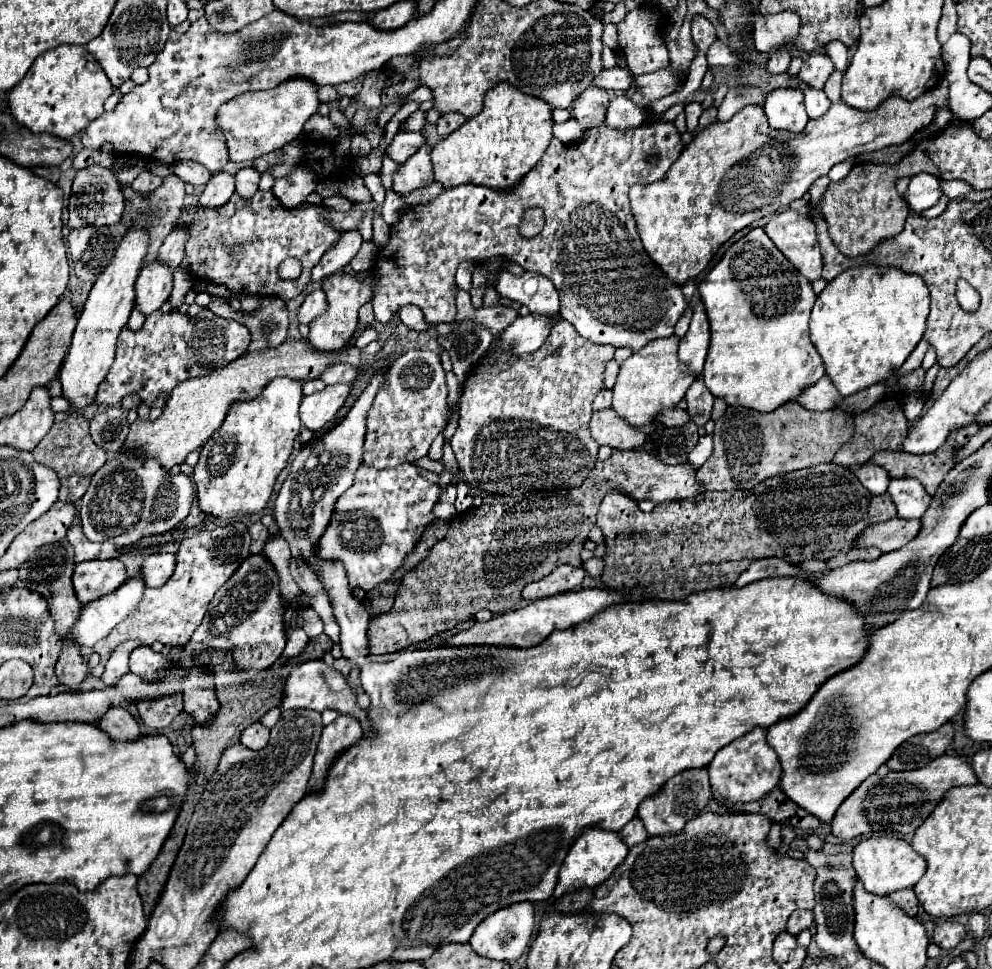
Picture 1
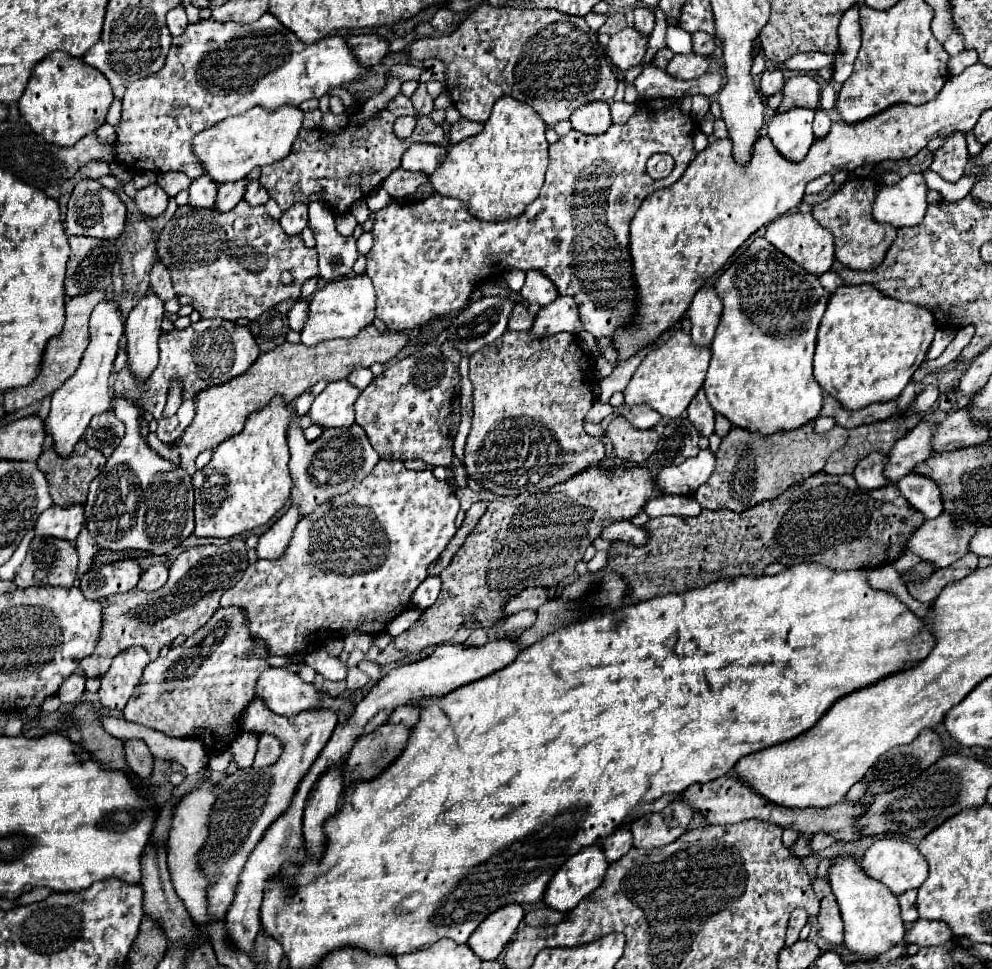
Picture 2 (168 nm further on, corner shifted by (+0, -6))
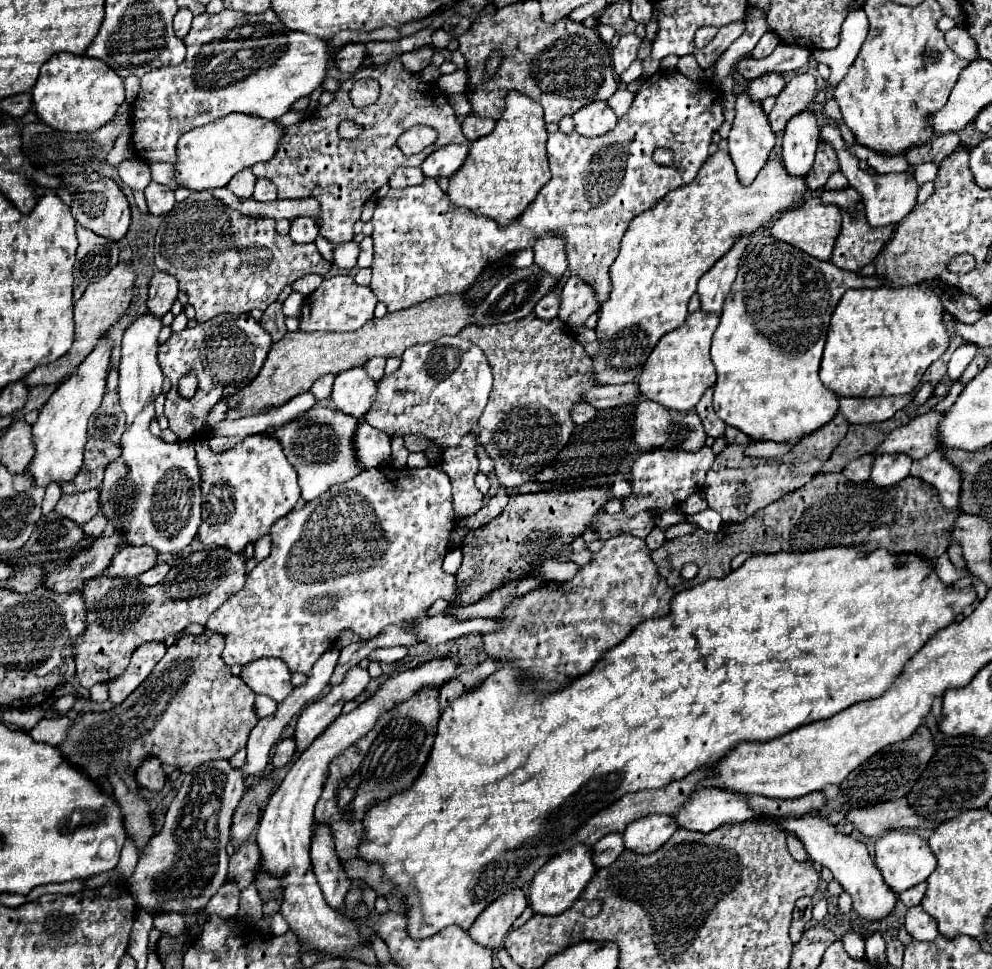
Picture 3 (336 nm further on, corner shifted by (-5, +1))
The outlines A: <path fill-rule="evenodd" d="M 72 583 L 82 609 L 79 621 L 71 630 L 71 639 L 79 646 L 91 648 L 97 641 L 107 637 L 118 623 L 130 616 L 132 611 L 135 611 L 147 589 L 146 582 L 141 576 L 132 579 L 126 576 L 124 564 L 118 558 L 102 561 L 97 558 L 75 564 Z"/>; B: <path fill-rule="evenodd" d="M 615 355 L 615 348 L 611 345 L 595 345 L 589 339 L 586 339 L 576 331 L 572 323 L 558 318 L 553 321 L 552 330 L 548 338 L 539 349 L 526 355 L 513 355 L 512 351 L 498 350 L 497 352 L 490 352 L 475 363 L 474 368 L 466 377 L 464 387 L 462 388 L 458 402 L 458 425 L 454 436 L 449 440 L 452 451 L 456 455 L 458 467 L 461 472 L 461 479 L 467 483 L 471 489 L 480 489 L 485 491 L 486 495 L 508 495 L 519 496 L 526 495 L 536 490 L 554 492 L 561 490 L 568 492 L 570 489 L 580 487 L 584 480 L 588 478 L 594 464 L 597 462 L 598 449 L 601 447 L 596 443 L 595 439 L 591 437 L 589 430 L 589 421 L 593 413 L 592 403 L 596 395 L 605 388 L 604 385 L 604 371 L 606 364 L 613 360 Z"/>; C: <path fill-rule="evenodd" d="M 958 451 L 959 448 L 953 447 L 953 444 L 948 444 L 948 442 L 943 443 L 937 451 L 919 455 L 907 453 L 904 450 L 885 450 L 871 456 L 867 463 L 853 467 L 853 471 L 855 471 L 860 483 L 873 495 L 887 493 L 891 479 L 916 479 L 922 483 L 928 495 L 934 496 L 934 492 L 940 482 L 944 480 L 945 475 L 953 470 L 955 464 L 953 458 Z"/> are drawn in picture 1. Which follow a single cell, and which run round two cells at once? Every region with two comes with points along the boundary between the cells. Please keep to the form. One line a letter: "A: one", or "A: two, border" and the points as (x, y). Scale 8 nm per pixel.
A: two, border (128, 578), (108, 594), (87, 602), (82, 606)
B: one
C: two, border (867, 461), (877, 463), (891, 478)

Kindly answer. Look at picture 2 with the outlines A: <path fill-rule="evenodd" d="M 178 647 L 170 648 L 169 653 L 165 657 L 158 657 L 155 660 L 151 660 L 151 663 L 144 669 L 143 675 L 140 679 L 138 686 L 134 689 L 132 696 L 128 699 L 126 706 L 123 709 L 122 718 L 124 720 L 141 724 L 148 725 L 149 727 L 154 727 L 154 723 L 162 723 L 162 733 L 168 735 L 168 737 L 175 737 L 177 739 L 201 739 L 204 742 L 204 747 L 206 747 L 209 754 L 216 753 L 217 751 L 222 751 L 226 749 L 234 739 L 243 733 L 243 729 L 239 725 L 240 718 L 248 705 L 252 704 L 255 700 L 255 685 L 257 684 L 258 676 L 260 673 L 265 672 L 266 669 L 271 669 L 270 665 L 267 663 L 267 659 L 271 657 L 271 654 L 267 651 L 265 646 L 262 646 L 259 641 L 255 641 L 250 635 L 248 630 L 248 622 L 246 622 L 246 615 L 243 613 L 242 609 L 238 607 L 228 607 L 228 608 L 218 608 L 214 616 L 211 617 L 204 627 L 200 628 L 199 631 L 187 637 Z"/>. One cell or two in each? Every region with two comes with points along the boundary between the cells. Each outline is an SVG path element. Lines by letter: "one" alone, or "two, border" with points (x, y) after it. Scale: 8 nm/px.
A: one

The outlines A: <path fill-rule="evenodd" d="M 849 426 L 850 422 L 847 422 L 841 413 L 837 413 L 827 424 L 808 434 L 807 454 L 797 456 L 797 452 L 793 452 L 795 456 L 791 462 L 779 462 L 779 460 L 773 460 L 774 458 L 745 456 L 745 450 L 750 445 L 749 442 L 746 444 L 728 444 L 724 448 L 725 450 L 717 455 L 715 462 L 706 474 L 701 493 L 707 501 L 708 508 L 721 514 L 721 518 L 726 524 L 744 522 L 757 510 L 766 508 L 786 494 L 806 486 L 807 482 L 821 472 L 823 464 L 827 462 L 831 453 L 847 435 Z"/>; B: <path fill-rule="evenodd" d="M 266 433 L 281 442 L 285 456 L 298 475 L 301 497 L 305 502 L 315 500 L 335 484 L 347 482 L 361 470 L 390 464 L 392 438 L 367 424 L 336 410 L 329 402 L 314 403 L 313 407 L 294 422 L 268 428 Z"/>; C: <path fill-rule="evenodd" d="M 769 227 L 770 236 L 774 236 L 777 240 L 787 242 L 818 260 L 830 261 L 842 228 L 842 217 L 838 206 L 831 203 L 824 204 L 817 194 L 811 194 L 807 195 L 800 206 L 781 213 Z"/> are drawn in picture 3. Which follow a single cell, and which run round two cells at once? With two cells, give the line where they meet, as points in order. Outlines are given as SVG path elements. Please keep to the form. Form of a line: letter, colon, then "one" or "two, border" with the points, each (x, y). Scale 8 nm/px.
A: one
B: two, border (357, 420), (354, 432), (351, 435), (351, 450), (356, 464), (361, 469)
C: one

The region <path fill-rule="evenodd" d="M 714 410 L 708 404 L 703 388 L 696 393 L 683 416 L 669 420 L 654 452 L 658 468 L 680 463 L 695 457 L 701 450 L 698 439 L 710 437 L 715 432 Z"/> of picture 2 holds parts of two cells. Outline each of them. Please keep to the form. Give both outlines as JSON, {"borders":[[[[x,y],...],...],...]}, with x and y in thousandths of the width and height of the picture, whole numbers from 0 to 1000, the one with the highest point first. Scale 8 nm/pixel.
{"borders":[[[[709,400],[702,406],[700,412],[696,415],[692,425],[694,432],[700,438],[707,451],[716,451],[721,446],[720,423],[714,417],[714,413]]],[[[692,426],[674,433],[664,450],[661,466],[658,467],[659,477],[663,478],[663,483],[667,483],[684,480],[695,472],[701,472],[707,465],[704,462],[704,453],[707,453],[707,449]]]]}

